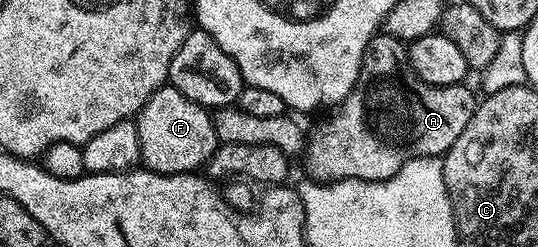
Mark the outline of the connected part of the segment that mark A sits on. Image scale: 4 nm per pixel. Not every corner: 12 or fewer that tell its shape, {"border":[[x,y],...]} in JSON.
{"border":[[381,31],[306,137],[313,181],[389,181],[443,158],[478,104],[428,85]]}

